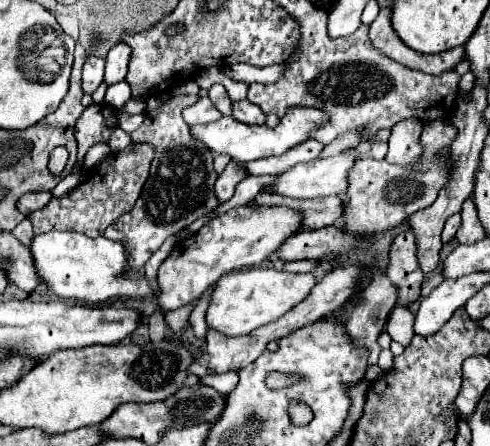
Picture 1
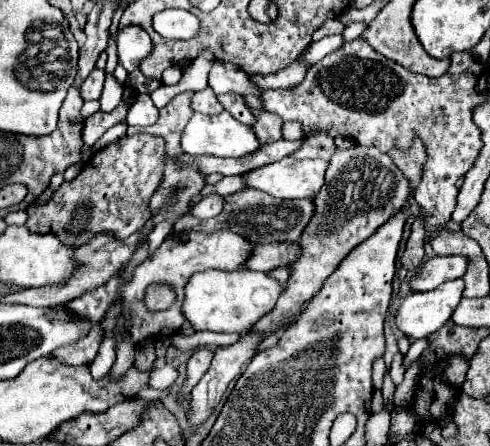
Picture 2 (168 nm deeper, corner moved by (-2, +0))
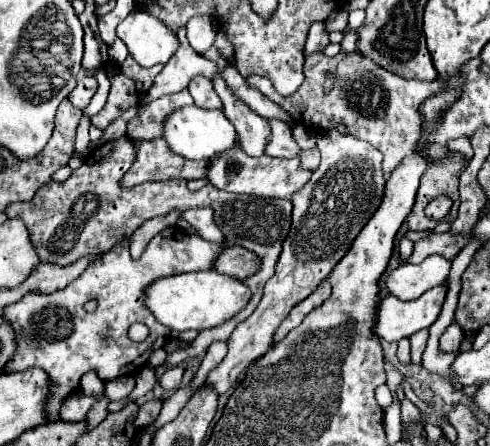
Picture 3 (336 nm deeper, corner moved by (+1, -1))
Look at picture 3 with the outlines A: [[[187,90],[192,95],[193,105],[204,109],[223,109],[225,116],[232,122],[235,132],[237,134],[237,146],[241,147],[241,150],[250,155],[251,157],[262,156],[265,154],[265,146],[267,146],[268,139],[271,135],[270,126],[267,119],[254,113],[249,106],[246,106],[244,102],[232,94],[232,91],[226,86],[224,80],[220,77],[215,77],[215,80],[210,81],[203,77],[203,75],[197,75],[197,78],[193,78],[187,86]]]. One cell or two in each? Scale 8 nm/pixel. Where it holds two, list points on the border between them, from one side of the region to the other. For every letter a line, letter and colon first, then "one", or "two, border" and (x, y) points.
A: two, border (213, 81), (213, 89), (223, 108)

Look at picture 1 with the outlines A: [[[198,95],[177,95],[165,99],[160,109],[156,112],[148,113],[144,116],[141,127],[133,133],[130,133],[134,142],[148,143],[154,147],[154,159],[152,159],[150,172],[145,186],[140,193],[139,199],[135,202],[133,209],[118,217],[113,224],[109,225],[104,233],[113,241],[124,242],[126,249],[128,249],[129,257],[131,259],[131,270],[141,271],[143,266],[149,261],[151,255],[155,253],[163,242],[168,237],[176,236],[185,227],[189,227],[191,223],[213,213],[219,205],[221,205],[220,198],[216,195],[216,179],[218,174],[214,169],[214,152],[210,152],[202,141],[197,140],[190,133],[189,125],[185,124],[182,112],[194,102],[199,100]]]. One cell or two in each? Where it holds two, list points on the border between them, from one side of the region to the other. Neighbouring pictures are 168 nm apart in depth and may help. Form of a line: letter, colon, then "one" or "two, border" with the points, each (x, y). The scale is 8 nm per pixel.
A: one

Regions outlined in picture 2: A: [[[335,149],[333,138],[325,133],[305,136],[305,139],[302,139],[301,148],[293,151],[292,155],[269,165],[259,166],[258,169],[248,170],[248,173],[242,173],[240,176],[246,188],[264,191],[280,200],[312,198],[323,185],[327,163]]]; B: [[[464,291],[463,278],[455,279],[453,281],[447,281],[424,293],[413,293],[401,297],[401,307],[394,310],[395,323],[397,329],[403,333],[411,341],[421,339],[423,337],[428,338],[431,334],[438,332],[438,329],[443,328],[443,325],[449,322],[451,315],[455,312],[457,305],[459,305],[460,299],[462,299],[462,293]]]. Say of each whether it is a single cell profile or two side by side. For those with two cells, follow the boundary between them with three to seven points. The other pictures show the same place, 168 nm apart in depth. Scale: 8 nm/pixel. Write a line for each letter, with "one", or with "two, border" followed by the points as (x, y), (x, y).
A: two, border (290, 156), (297, 159), (319, 157), (327, 162)
B: one

